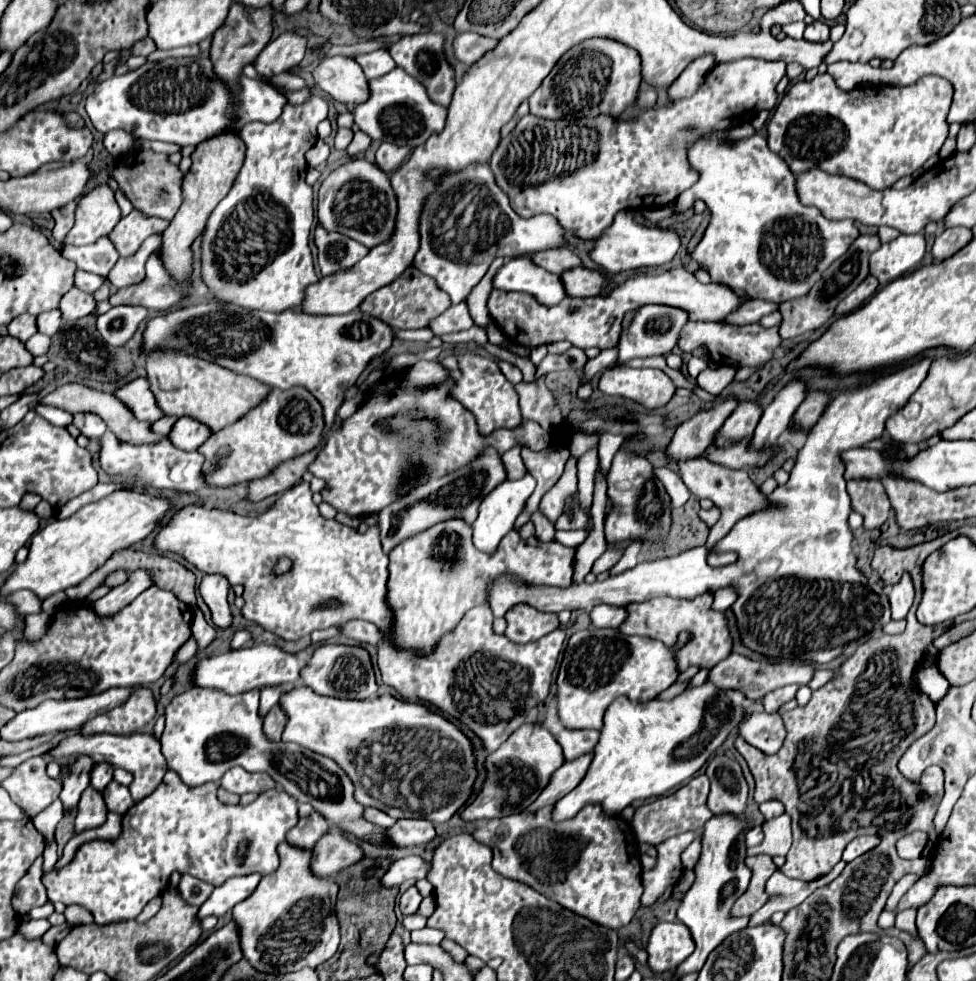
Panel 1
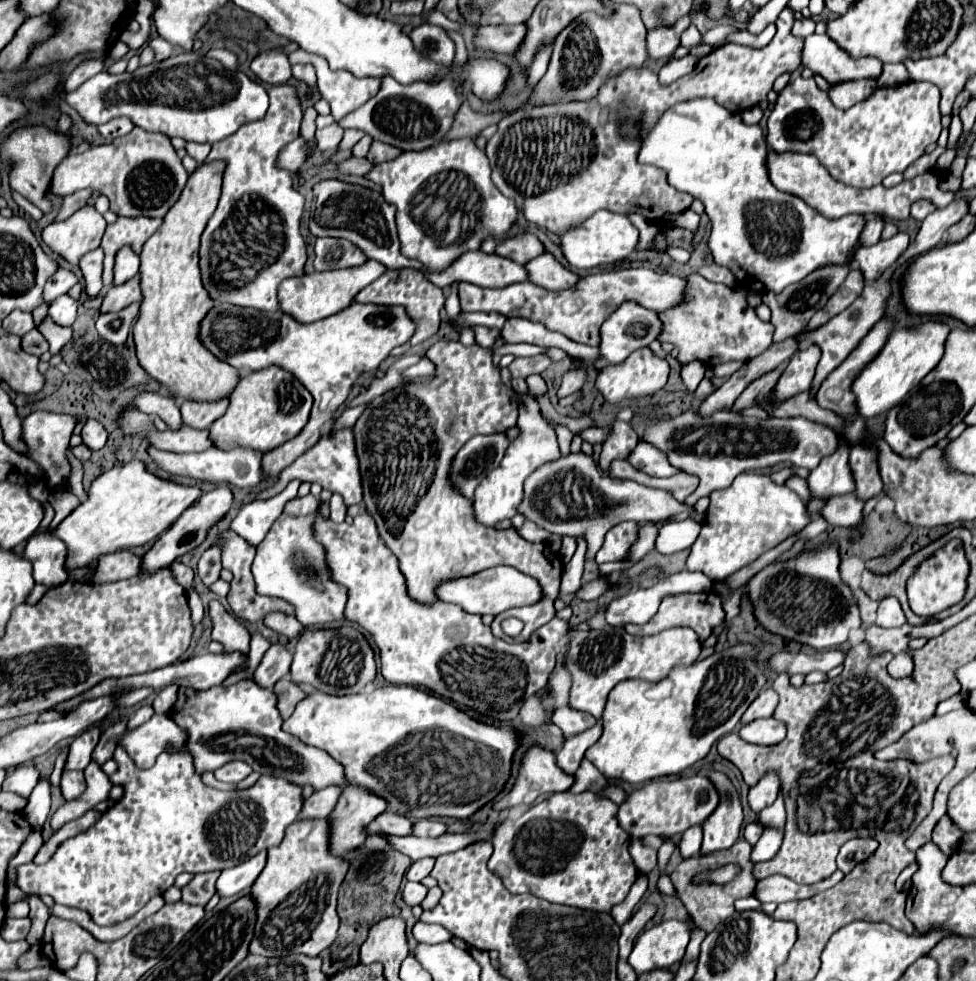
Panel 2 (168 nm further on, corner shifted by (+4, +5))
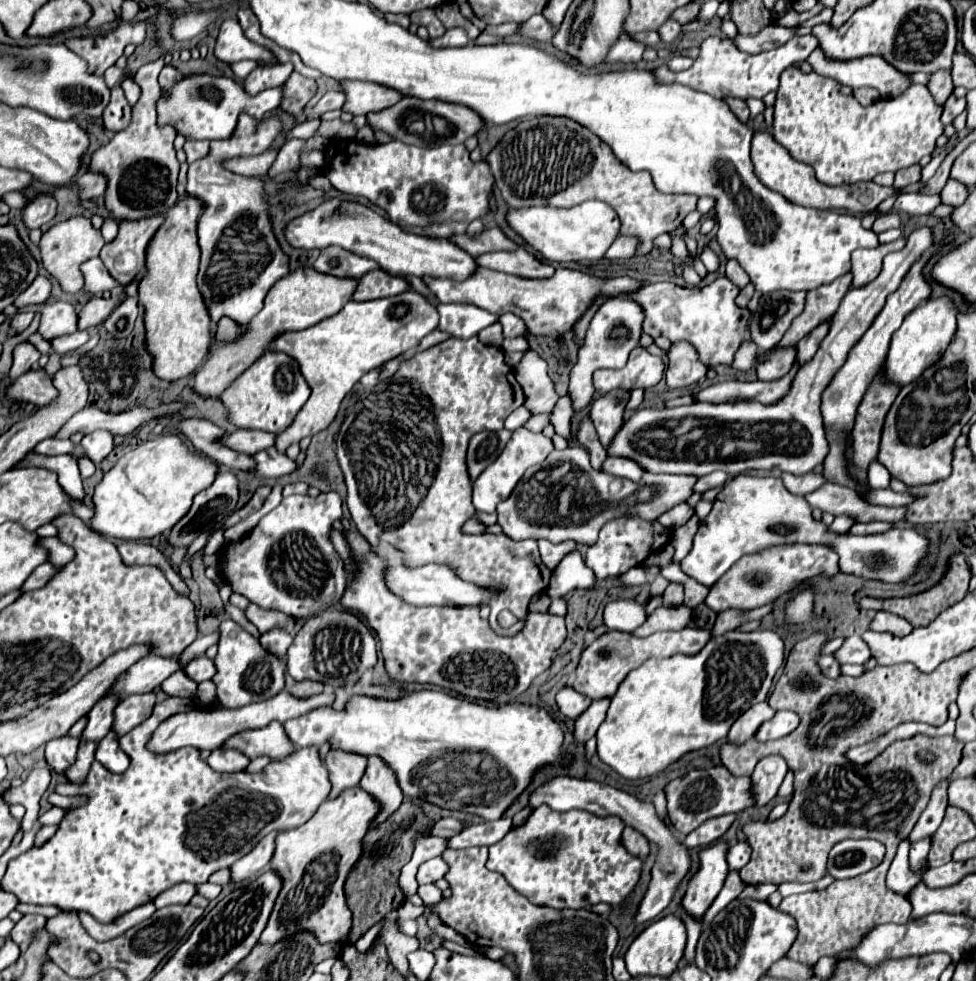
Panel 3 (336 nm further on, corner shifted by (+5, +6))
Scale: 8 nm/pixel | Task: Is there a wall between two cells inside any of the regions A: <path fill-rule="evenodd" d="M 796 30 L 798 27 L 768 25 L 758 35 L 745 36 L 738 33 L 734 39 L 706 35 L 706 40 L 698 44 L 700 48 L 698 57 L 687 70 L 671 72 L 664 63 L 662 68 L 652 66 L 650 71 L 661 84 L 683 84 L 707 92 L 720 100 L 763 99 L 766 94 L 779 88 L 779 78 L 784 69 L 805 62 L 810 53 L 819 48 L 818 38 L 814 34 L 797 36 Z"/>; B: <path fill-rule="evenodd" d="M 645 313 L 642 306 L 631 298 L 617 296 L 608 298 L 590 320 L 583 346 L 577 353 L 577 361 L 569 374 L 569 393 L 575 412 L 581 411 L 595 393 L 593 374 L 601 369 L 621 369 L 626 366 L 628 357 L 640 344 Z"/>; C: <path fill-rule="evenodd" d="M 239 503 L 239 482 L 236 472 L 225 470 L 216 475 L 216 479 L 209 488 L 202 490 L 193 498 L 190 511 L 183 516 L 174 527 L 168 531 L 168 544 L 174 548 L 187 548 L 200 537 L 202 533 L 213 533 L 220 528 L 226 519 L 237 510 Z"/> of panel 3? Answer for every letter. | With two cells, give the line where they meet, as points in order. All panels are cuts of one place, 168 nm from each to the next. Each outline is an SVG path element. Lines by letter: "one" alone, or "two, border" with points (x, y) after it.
A: two, border (795, 35), (776, 47), (754, 53), (740, 50), (734, 44), (734, 39)
B: one
C: one

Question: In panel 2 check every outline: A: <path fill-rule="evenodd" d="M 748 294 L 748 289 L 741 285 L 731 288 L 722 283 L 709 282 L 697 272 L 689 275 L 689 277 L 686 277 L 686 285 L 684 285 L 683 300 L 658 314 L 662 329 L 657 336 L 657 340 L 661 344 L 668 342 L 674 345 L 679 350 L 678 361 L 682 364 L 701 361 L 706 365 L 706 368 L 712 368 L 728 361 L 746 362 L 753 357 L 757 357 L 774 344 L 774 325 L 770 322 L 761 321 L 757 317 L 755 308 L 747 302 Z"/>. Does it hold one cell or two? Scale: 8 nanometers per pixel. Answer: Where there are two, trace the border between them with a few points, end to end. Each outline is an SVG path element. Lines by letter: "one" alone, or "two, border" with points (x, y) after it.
A: one

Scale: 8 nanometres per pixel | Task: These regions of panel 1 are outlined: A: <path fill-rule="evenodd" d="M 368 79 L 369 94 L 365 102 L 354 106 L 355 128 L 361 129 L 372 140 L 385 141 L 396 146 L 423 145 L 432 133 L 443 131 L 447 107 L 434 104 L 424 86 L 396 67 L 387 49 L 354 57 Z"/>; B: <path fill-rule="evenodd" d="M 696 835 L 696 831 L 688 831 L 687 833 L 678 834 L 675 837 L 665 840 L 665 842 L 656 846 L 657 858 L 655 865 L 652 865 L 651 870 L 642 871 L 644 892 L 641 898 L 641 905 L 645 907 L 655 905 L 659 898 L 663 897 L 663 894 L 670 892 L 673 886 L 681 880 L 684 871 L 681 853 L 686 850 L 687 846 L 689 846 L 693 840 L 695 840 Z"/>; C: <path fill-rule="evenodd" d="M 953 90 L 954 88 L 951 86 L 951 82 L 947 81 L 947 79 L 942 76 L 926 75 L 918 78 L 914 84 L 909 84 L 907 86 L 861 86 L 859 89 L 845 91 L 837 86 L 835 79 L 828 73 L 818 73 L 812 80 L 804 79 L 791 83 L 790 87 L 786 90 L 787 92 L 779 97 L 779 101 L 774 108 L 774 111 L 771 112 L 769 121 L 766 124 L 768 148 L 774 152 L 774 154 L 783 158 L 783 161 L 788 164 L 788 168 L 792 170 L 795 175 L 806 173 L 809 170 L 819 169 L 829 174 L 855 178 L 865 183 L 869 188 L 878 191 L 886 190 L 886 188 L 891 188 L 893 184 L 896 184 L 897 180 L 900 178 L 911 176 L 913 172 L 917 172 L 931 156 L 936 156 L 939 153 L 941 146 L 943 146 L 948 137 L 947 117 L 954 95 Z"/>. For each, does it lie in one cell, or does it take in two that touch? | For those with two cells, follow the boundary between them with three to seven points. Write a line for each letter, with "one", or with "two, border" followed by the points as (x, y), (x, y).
A: two, border (396, 67), (393, 67), (384, 74), (368, 79)
B: one
C: one

